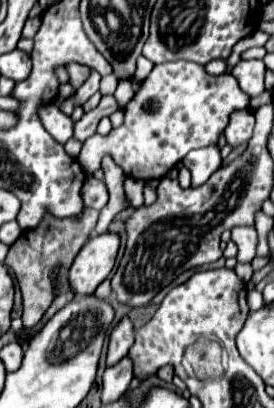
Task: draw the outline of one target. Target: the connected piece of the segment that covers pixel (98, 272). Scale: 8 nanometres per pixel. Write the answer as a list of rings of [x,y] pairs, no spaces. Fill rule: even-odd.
[[[101,233],[83,245],[69,269],[69,283],[77,295],[93,293],[107,279],[115,265],[119,245],[121,239],[117,233]]]

